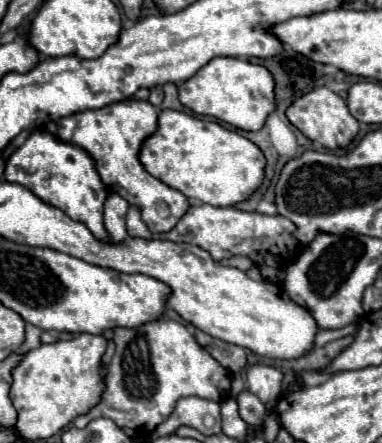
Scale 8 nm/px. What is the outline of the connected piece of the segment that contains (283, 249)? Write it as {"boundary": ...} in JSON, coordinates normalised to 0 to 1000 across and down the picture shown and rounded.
{"boundary":[[[550,460],[497,465],[497,474],[471,492],[471,501],[429,528],[403,528],[366,492],[366,470],[340,465],[330,483],[330,515],[340,537],[377,537],[377,542],[440,542],[440,546],[476,546],[524,555],[529,564],[550,569],[550,578],[571,591],[581,582],[607,578],[644,578],[670,600],[702,605],[754,605],[785,573],[785,546],[770,537],[775,506],[743,488],[696,488],[675,479],[634,479],[623,470],[560,470]]]}

